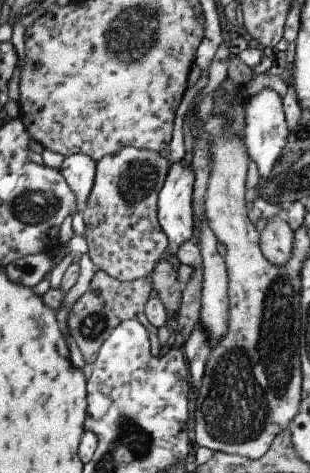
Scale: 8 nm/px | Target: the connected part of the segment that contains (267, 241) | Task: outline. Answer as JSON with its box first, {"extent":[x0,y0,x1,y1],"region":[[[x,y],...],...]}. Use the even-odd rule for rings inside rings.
{"extent":[258,214,293,265],"region":[[[277,214],[261,222],[258,233],[259,247],[266,260],[283,265],[289,259],[293,246],[293,230],[283,215]]]}

